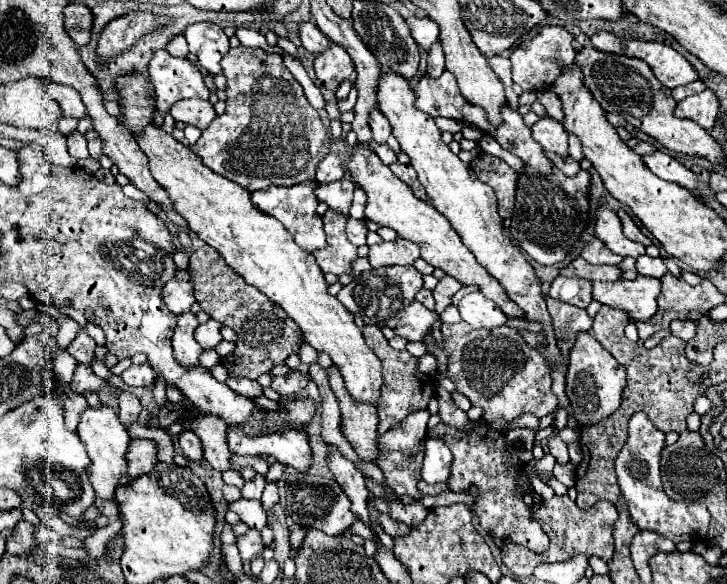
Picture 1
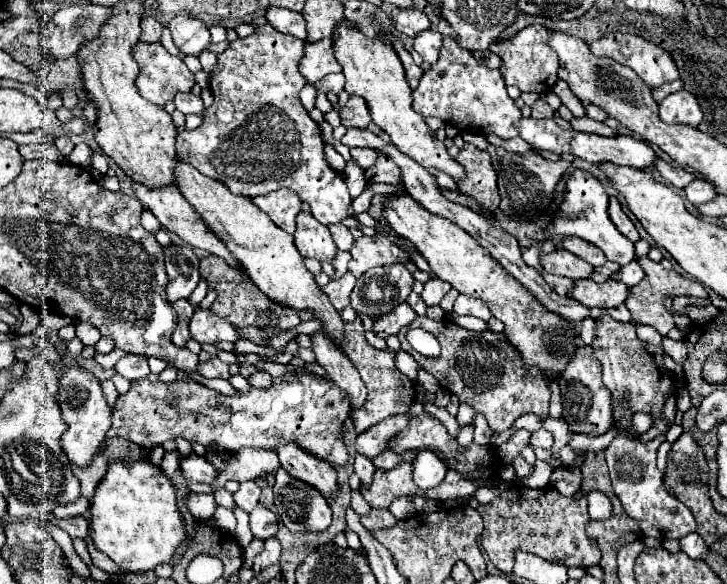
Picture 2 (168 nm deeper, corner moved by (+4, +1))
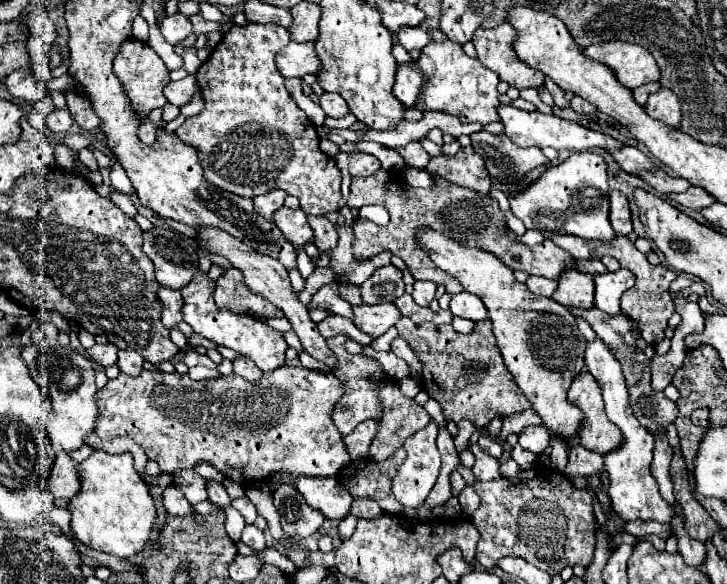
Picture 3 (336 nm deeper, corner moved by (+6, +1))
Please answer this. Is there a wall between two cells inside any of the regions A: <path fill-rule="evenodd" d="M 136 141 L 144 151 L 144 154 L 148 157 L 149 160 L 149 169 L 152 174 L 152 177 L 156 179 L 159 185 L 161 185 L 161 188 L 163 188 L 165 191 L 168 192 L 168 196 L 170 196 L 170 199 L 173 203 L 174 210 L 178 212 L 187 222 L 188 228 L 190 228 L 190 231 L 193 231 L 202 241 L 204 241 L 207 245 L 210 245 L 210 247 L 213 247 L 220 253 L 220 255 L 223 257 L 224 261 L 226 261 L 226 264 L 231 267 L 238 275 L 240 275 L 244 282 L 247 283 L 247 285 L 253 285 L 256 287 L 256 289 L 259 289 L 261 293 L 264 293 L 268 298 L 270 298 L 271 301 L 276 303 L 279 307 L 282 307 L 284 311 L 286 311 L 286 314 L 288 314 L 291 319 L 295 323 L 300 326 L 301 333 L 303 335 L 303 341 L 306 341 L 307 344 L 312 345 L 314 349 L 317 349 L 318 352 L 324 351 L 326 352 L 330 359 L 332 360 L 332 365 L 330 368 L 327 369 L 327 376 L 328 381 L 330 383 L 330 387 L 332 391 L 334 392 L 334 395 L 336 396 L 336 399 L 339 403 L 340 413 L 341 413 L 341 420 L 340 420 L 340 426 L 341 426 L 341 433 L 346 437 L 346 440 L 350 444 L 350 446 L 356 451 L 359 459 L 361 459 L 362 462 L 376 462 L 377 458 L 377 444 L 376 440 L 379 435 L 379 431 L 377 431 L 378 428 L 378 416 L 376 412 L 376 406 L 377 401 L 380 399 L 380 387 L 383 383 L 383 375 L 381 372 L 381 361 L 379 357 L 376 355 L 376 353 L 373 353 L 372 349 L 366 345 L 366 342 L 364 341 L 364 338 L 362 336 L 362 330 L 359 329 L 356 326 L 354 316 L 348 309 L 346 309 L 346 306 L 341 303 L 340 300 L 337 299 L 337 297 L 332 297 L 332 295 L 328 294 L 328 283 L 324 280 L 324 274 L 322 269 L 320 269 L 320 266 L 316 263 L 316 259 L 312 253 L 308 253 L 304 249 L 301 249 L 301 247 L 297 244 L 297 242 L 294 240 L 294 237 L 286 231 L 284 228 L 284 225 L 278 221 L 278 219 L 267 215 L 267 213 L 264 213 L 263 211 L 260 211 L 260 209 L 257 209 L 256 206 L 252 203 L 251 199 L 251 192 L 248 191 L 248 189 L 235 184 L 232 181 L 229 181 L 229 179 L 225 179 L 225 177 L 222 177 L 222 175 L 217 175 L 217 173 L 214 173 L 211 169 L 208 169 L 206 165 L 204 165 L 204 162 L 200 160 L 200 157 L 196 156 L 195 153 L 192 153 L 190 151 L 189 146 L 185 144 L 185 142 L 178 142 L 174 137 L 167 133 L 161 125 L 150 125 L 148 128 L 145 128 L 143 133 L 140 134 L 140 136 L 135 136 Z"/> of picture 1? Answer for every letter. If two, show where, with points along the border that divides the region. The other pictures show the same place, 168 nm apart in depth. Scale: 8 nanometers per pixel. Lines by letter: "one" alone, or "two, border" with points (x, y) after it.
A: two, border (332, 364), (341, 374), (345, 388), (356, 400), (367, 401), (375, 406)

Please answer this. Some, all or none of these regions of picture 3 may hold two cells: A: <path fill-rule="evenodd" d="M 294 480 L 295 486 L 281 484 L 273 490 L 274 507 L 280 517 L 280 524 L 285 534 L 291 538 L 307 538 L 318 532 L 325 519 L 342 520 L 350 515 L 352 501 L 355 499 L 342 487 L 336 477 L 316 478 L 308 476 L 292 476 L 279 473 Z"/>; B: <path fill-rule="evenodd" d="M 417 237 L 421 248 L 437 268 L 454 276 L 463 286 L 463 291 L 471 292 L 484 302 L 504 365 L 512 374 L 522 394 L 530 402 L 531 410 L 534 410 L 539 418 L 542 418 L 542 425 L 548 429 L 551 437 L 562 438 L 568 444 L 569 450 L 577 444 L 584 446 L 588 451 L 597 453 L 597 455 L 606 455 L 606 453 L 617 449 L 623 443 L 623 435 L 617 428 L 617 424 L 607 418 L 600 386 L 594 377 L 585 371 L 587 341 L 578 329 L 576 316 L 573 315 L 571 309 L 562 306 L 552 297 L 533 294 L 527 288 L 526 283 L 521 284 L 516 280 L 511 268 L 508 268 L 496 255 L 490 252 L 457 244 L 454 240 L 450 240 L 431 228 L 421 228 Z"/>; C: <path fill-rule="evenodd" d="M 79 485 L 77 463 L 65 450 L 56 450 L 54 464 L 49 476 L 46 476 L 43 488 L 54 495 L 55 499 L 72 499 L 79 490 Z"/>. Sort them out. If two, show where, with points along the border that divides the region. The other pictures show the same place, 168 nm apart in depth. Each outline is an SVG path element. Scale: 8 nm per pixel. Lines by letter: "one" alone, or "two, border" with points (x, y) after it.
A: two, border (295, 486), (303, 499), (325, 518)
B: two, border (584, 371), (573, 379), (566, 393), (566, 398), (585, 416), (578, 432), (578, 443)
C: one

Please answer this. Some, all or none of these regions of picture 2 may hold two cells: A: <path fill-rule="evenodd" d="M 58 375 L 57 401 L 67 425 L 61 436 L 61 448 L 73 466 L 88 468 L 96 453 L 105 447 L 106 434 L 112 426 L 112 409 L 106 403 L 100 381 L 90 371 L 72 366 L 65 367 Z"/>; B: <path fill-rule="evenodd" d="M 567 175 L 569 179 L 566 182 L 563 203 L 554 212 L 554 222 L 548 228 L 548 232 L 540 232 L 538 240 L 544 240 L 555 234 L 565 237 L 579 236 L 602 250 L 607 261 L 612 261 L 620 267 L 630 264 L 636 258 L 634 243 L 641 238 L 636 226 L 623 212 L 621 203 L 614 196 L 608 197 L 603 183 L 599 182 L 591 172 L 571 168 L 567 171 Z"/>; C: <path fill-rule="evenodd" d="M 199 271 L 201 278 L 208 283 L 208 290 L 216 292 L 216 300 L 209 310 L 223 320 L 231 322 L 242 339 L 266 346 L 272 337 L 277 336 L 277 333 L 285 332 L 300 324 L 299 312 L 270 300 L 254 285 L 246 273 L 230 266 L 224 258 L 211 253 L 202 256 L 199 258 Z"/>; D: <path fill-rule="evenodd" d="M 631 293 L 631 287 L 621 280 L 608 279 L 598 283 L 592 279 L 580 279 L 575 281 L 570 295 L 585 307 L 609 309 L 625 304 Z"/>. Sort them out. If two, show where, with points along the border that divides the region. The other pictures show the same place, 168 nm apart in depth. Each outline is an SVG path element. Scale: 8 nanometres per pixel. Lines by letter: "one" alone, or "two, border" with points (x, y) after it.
A: one
B: two, border (609, 197), (607, 206), (609, 219), (633, 243)
C: one
D: one

